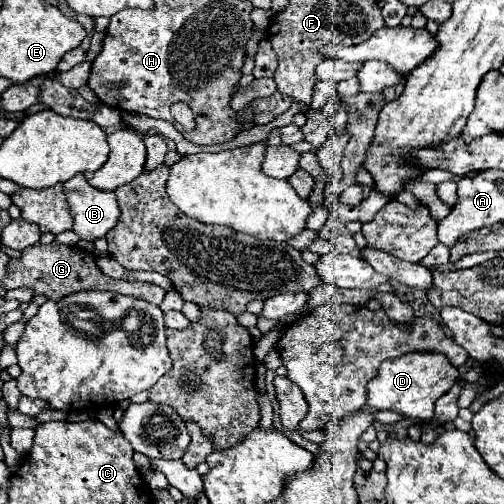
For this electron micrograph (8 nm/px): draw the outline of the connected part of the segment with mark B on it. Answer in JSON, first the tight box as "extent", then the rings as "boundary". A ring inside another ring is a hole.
{"extent":[64,175,120,241],"boundary":[[[74,175],[64,183],[64,193],[80,239],[94,241],[116,225],[120,209],[112,191],[96,191],[84,175]]]}

